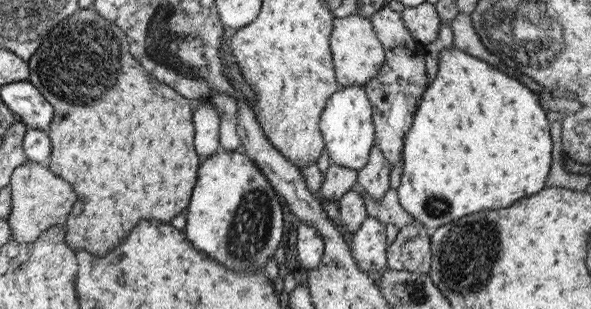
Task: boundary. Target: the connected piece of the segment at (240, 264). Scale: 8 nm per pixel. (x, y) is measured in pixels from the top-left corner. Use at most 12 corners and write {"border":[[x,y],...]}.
{"border":[[241,150],[199,163],[184,239],[236,274],[282,238],[275,190]]}

